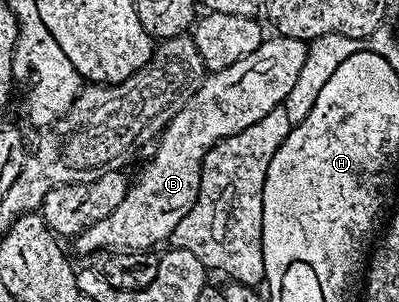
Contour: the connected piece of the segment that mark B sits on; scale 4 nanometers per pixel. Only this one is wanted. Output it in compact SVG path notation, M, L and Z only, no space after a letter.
M284 37L266 38L243 61L227 65L227 69L206 74L201 88L179 107L173 118L164 124L161 140L153 160L141 171L141 176L115 205L115 209L103 221L76 236L77 251L92 256L98 251L148 251L156 243L172 240L175 225L187 217L199 197L201 166L205 155L216 143L231 137L267 117L271 109L282 106L295 89L295 81L307 54L303 39Z

